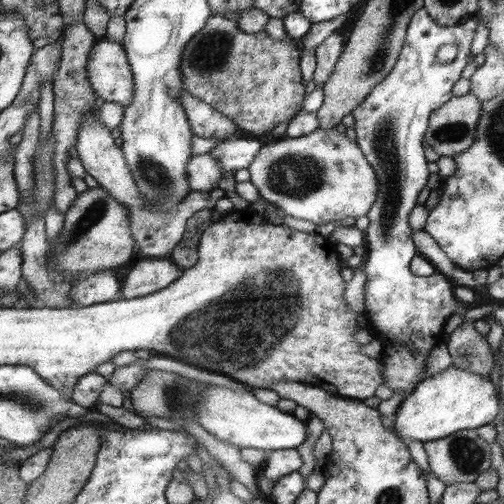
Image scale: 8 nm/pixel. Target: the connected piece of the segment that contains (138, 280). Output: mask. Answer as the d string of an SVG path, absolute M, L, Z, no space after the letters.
M147 258L136 262L122 274L126 278L121 285L120 298L138 298L158 293L182 277L184 271L168 258Z

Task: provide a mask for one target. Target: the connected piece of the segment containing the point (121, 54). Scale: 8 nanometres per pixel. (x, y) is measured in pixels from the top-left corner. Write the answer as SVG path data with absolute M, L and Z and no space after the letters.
M106 37L89 53L87 73L96 95L106 102L128 106L135 98L135 78L126 51Z

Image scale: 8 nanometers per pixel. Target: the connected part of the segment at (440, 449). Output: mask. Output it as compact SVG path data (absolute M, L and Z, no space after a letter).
M476 429L462 430L450 434L449 437L441 438L441 440L425 442L423 446L427 452L432 472L446 486L460 484L461 482L476 482L477 478L490 468L490 464L493 464L490 443L484 441L478 435Z

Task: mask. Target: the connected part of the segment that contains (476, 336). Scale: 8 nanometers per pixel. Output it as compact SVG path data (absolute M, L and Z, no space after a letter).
M464 320L446 340L452 365L482 378L489 378L494 368L495 356L486 341L475 327L474 320Z

